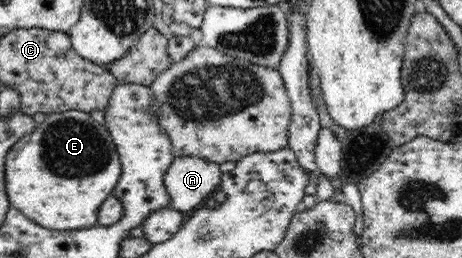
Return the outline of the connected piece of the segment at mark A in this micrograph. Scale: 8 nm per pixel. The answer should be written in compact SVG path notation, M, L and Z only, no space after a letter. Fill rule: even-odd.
M196 156L175 157L164 174L170 207L188 216L221 186L220 165Z

